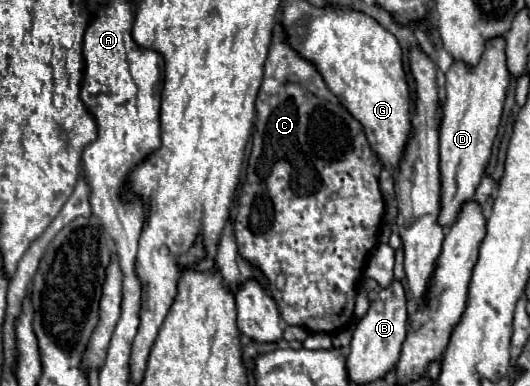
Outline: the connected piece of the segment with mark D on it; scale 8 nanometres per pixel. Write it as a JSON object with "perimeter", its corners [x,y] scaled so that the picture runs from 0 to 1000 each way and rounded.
{"perimeter":[[[934,98],[919,114],[904,166],[881,176],[874,161],[858,161],[840,192],[840,264],[832,290],[832,549],[828,580],[851,585],[877,523],[885,523],[915,456],[915,435],[926,409],[926,383],[942,337],[953,238],[960,223],[960,187],[953,166],[953,104]]]}

